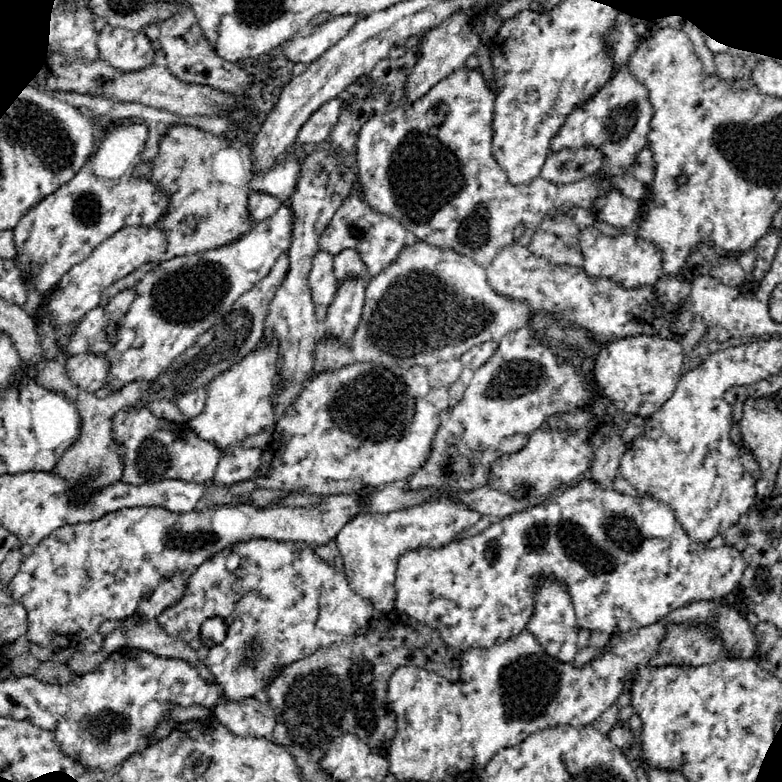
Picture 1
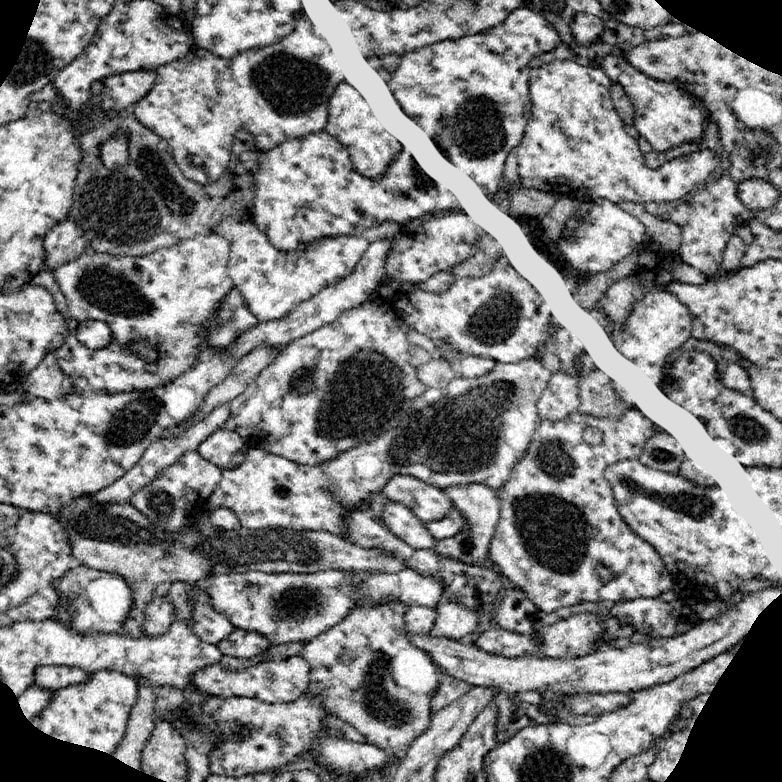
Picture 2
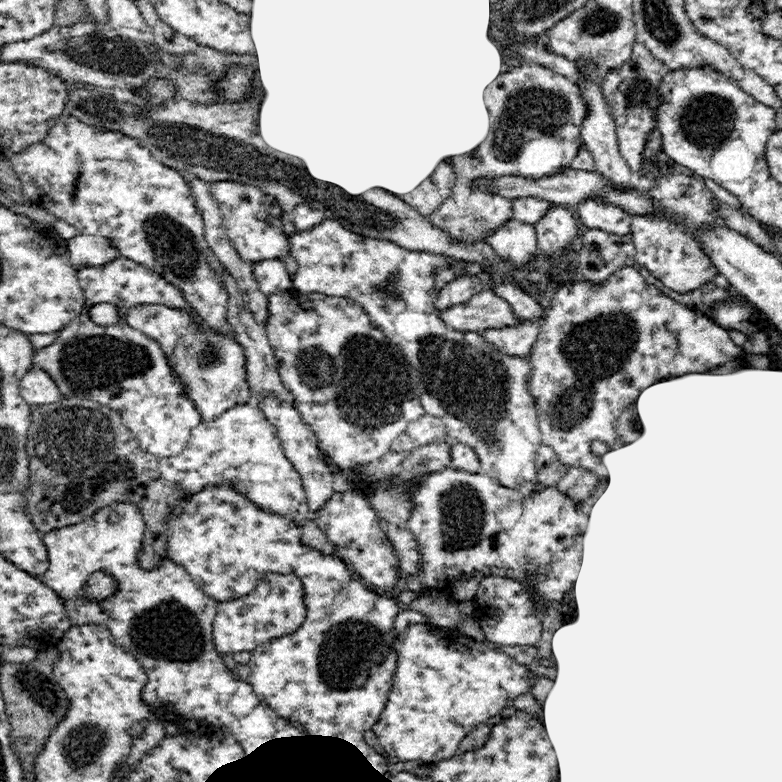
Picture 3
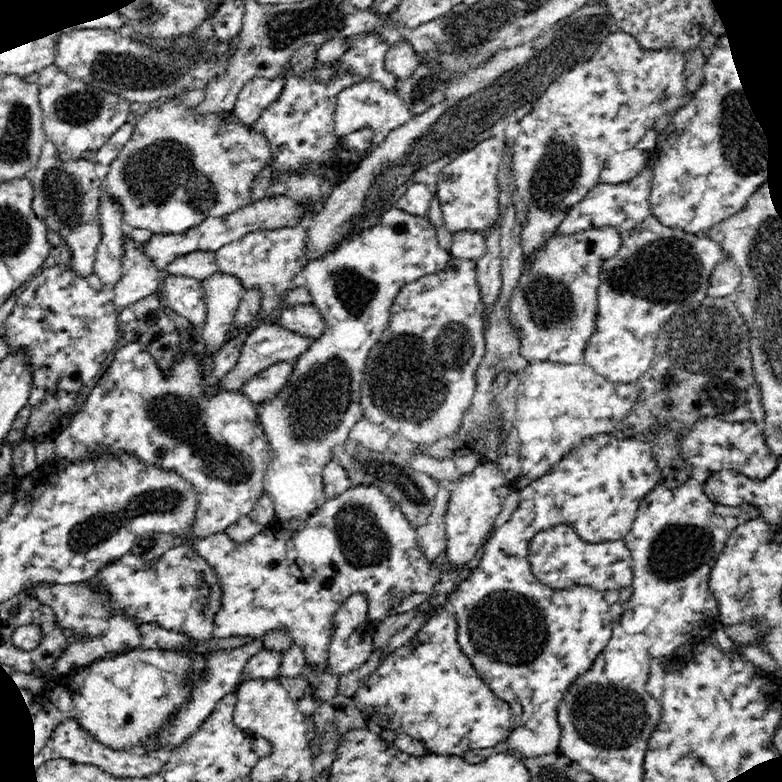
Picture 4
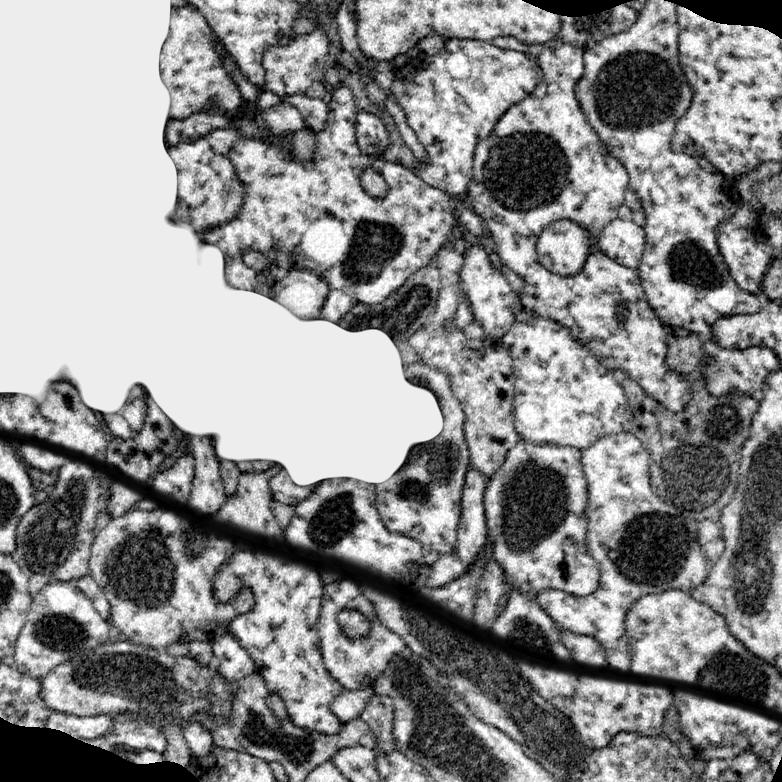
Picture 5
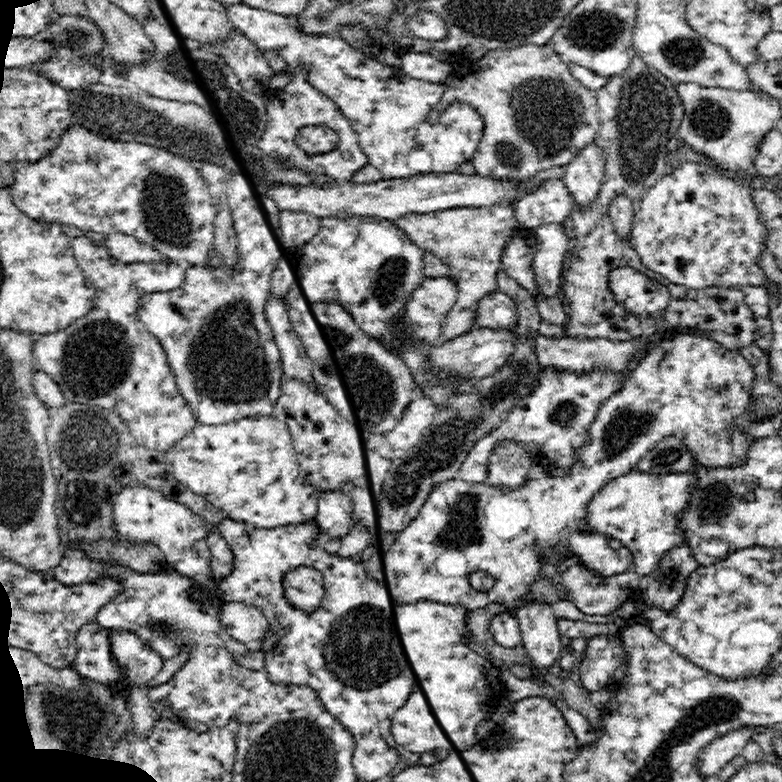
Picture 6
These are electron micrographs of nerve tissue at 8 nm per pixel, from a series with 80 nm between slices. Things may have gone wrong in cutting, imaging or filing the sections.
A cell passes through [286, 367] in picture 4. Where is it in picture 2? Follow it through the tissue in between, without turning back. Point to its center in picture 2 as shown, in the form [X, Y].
[480, 501]

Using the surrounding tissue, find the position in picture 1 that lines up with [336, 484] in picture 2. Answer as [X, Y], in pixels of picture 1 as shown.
[305, 357]

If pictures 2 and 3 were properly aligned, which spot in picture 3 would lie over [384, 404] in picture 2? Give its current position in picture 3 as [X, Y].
[395, 384]

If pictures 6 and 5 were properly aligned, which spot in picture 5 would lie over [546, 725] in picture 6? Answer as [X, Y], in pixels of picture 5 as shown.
[370, 26]

